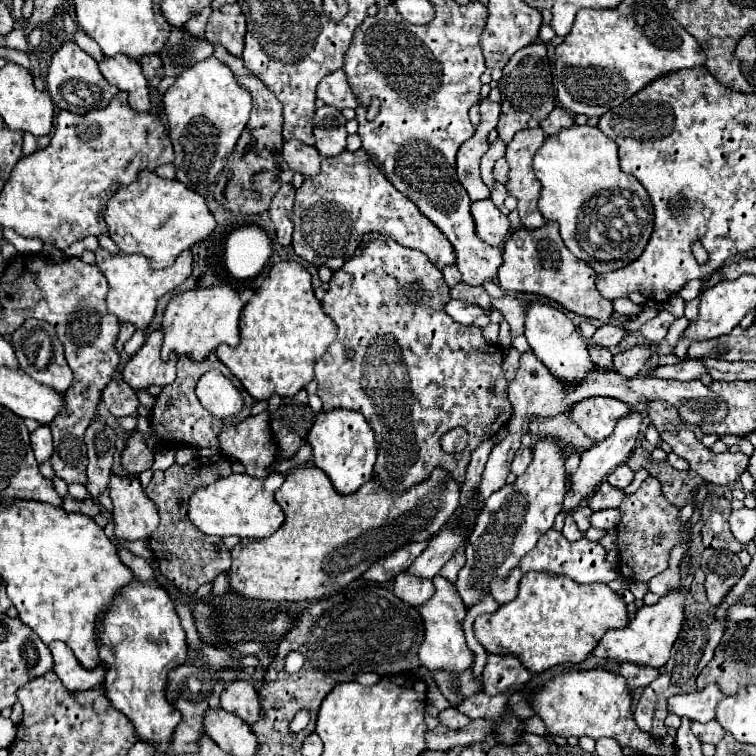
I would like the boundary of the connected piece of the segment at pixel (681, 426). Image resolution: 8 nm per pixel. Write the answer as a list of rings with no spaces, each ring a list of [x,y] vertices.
[[[652,401],[652,403],[646,405],[646,413],[648,413],[650,421],[656,425],[662,441],[666,441],[676,455],[686,459],[690,469],[696,471],[704,481],[710,481],[714,485],[732,485],[748,469],[748,461],[750,461],[748,455],[744,455],[744,453],[730,453],[730,451],[716,455],[708,447],[704,447],[704,443],[698,441],[696,435],[686,427],[686,423],[680,418],[676,407],[672,407],[672,405],[664,403],[664,401]]]

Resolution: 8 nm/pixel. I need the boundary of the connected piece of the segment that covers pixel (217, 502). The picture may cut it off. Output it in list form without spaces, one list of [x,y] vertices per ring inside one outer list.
[[[232,473],[208,487],[196,489],[194,495],[190,497],[188,517],[206,535],[216,535],[216,537],[236,535],[240,539],[270,537],[276,529],[280,529],[280,525],[286,519],[282,507],[274,499],[274,493],[282,483],[284,483],[282,473],[270,473],[264,479],[250,477],[248,473]]]

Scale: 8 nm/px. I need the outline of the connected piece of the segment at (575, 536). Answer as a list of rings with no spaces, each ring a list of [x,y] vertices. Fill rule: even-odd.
[[[568,515],[568,517],[566,517],[566,525],[564,525],[562,533],[564,533],[564,537],[566,537],[568,541],[578,541],[578,539],[582,539],[582,537],[584,537],[584,535],[580,533],[580,529],[576,527],[576,523],[574,523],[572,515]]]

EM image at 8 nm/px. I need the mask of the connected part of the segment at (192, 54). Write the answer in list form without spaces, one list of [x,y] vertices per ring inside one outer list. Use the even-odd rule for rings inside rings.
[[[172,27],[168,43],[160,57],[164,61],[164,73],[170,77],[178,77],[186,67],[192,67],[212,53],[214,49],[206,39],[194,39],[184,29]]]

